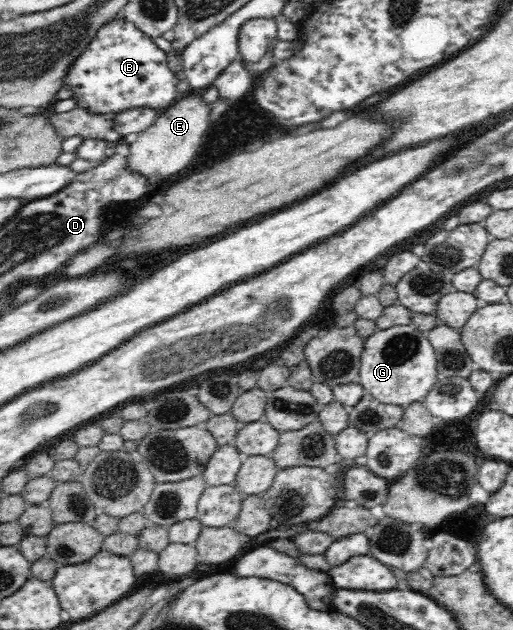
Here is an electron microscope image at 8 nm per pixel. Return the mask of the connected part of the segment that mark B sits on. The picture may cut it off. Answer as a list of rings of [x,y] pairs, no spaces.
[[[124,19],[110,21],[98,29],[98,35],[76,60],[70,73],[65,77],[65,85],[76,96],[78,105],[88,106],[98,113],[121,112],[138,106],[150,106],[161,111],[177,101],[181,96],[176,92],[178,80],[168,68],[167,53],[159,49],[152,38],[142,33],[136,26]]]

